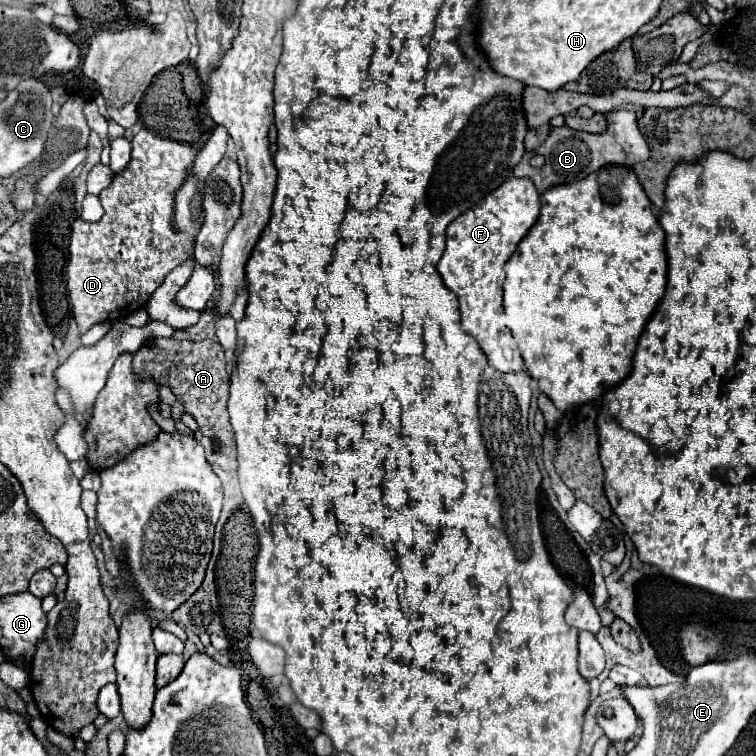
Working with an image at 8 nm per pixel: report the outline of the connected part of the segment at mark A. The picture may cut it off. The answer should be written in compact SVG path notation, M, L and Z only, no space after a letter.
M154 338L148 344L144 344L136 354L134 354L134 362L132 368L138 376L146 378L154 378L158 384L168 384L174 392L174 396L178 398L178 402L184 406L184 410L188 414L194 416L194 420L200 426L200 432L212 440L220 440L220 442L230 442L232 436L232 426L228 420L228 410L226 410L226 402L228 402L228 376L226 376L226 368L224 368L224 350L218 342L214 340L202 340L202 342L190 342L190 340L176 340L176 338Z

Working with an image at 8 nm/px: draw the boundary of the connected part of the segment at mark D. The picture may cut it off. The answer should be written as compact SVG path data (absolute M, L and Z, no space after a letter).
M142 128L132 138L132 160L118 172L112 184L100 192L104 216L98 222L76 220L68 247L66 288L80 334L94 324L114 322L126 318L148 302L148 296L164 282L176 266L196 262L194 242L204 222L201 207L196 232L182 232L176 228L170 204L174 204L176 190L192 176L192 166L198 150L190 144L180 144L160 138Z

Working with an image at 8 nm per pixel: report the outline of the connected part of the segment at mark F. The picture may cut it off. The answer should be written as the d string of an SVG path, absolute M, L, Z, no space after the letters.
M508 178L496 190L486 194L466 212L462 212L446 230L446 250L438 262L438 272L444 284L458 296L462 330L470 332L480 344L490 366L500 372L522 372L522 354L506 334L504 308L502 308L502 284L504 264L518 248L518 242L532 228L540 212L538 192L528 178Z

